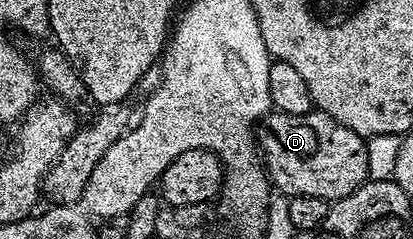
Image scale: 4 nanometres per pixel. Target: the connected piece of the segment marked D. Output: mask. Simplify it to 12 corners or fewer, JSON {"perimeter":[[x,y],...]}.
{"perimeter":[[318,109],[259,133],[288,197],[334,201],[368,182],[364,136]]}

